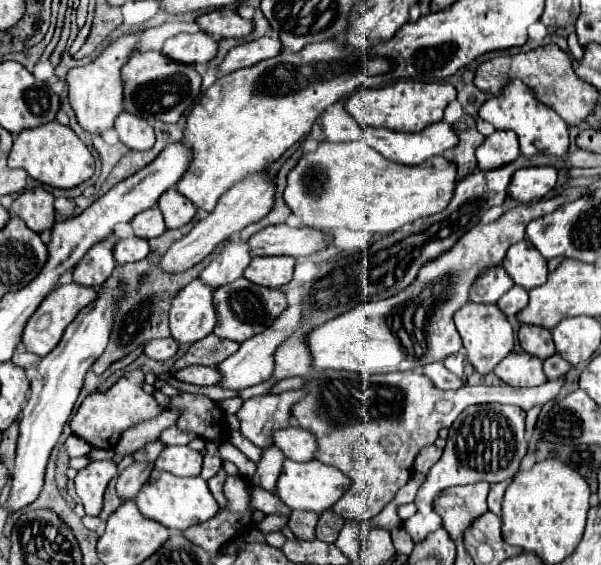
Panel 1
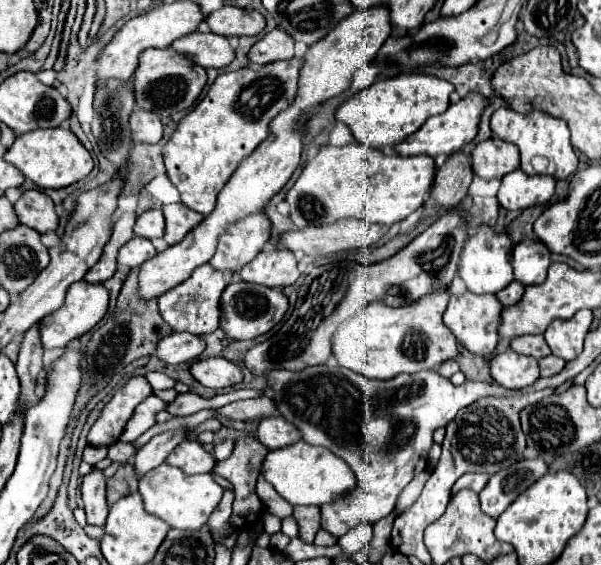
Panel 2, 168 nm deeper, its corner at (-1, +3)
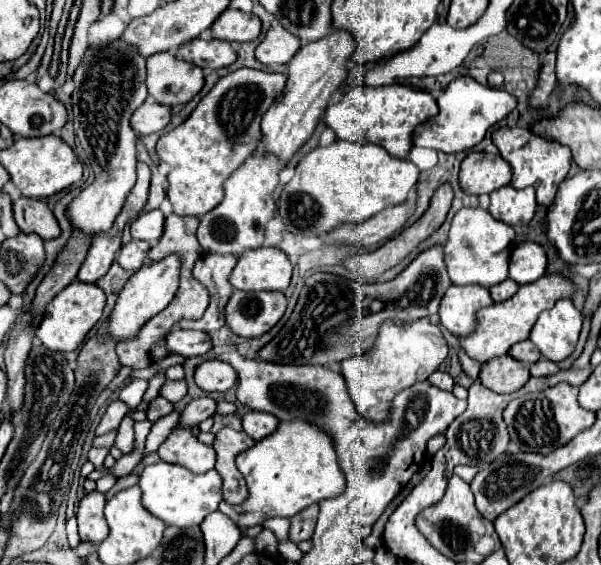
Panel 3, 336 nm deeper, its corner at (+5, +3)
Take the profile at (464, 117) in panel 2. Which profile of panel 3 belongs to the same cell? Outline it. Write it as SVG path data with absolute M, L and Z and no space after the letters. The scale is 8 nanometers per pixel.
M462 75L462 77L456 77L454 81L450 81L448 87L442 91L442 95L436 101L438 101L440 113L416 127L414 145L432 147L442 153L460 153L460 151L472 149L474 145L478 145L484 139L486 131L492 125L502 121L516 107L516 99L510 93L492 89L492 87L484 87L468 75Z

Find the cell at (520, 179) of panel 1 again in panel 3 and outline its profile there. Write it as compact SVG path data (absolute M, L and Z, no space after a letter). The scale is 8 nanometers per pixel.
M510 185L490 195L490 215L510 227L528 225L536 213L536 195L532 187L514 189Z

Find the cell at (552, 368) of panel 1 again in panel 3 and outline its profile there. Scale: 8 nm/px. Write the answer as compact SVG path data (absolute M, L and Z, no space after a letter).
M540 359L540 361L530 365L530 375L532 377L546 377L546 375L552 375L556 371L558 371L558 365L548 361L548 359Z

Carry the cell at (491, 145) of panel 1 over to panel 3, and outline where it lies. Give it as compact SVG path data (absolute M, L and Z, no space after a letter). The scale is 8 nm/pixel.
M470 153L462 161L460 169L460 189L466 195L492 193L510 183L510 165L494 153Z

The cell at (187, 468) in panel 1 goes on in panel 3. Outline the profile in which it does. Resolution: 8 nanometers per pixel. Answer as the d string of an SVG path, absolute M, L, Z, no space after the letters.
M176 427L156 451L162 461L184 465L194 473L206 473L216 465L216 453L210 445L200 443L188 427Z

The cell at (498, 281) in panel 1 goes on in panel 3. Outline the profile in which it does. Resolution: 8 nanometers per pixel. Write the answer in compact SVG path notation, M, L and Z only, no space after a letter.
M472 207L460 209L452 219L450 233L444 243L444 263L450 281L454 285L476 283L486 289L494 283L502 283L508 277L508 257L514 237L514 229L496 221L488 211Z

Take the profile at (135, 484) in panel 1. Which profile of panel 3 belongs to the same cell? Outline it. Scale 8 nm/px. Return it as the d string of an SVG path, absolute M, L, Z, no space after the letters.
M200 397L200 399L192 399L188 403L188 407L182 411L180 415L180 423L184 423L186 427L194 427L198 423L202 423L204 419L212 417L216 411L216 401L212 397Z

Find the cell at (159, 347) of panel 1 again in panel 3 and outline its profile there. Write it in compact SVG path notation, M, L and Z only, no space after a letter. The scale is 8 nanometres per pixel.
M172 329L166 337L166 345L172 353L180 353L186 357L204 355L212 347L212 339L208 333L202 331L188 331L188 329Z

